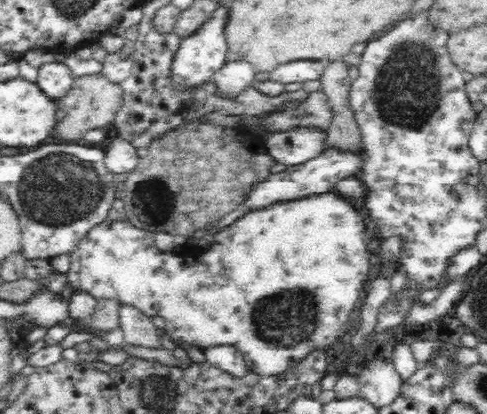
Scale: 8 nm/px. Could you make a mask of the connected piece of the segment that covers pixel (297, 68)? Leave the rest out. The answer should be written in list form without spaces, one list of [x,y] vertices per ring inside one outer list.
[[[297,60],[277,66],[268,74],[268,79],[280,84],[292,84],[292,82],[308,82],[318,80],[324,72],[325,61]]]

